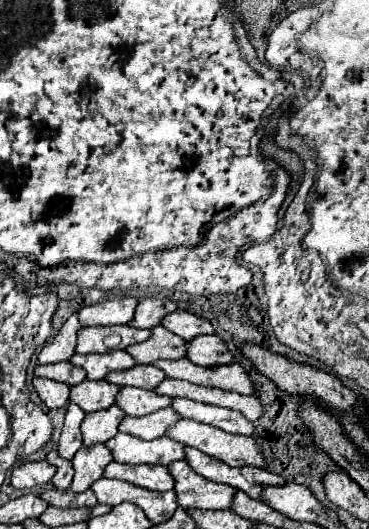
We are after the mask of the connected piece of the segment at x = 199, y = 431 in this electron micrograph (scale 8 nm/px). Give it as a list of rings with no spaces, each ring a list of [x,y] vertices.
[[[181,419],[169,429],[167,437],[183,445],[201,449],[231,467],[251,465],[265,469],[265,455],[261,455],[261,445],[257,445],[257,439],[253,437],[225,433],[213,425],[205,425],[193,419]]]

